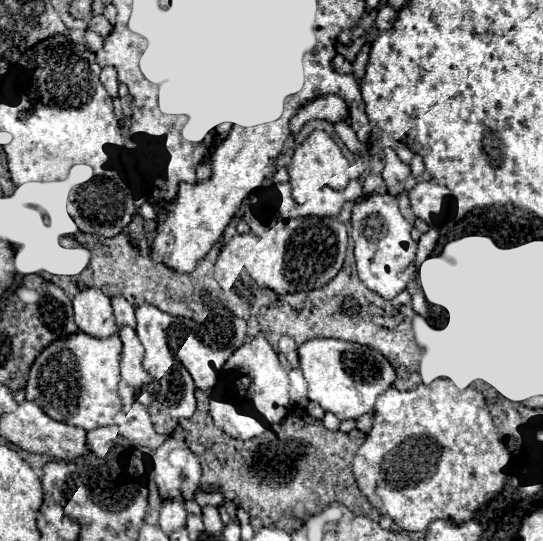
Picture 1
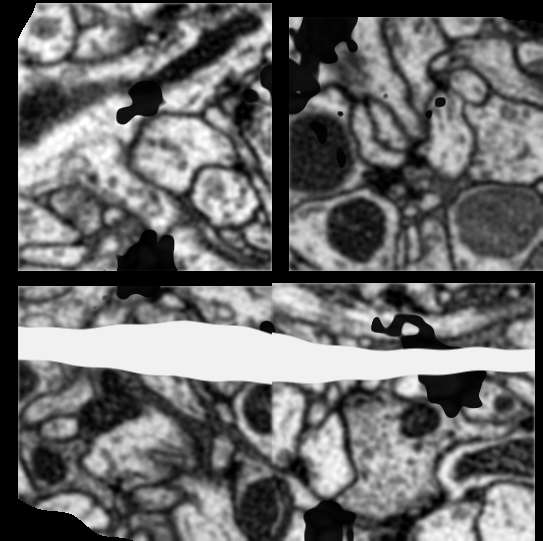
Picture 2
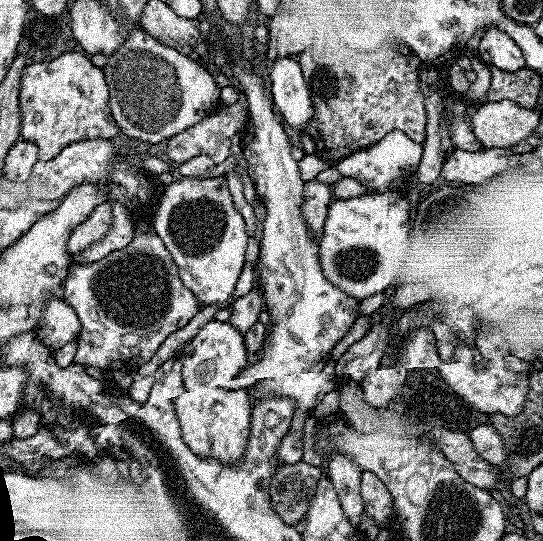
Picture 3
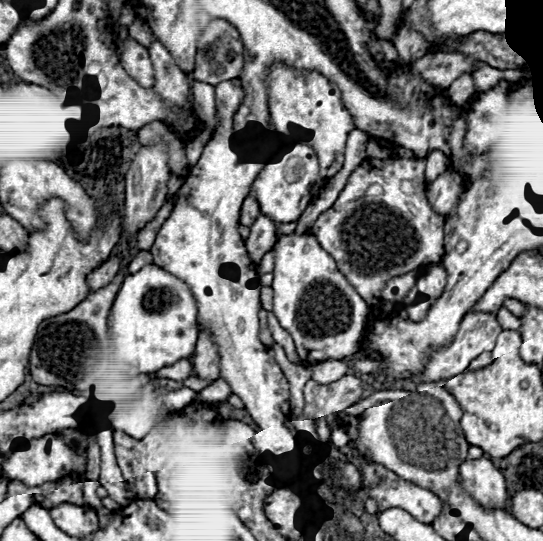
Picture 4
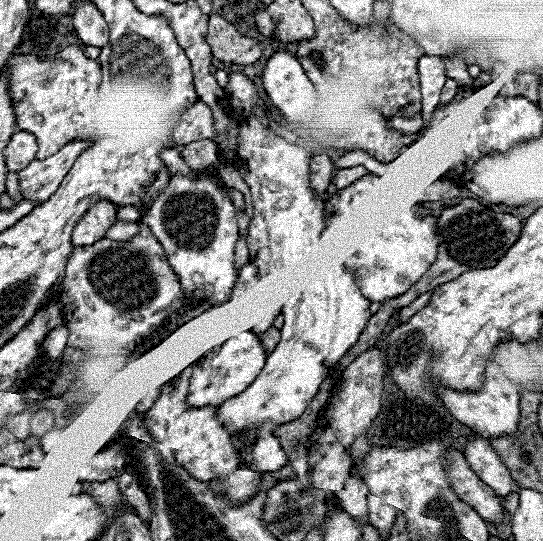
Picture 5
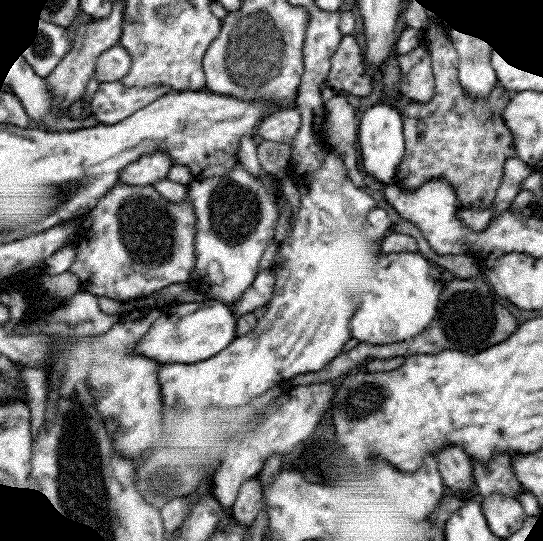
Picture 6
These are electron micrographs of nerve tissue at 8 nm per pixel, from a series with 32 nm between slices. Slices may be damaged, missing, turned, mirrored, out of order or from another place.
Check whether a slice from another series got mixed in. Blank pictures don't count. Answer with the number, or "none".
1

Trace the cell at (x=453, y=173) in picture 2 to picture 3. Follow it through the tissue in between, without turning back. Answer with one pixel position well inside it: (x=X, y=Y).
(x=87, y=160)

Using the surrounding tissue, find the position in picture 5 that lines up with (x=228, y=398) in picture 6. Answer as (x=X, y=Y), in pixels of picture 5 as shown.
(x=289, y=410)

